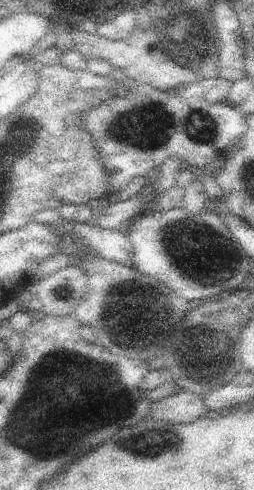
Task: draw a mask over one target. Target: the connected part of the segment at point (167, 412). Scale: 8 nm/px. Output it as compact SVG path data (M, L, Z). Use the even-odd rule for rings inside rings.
M181 390L152 404L154 420L170 424L190 424L208 412L204 398L188 390Z

